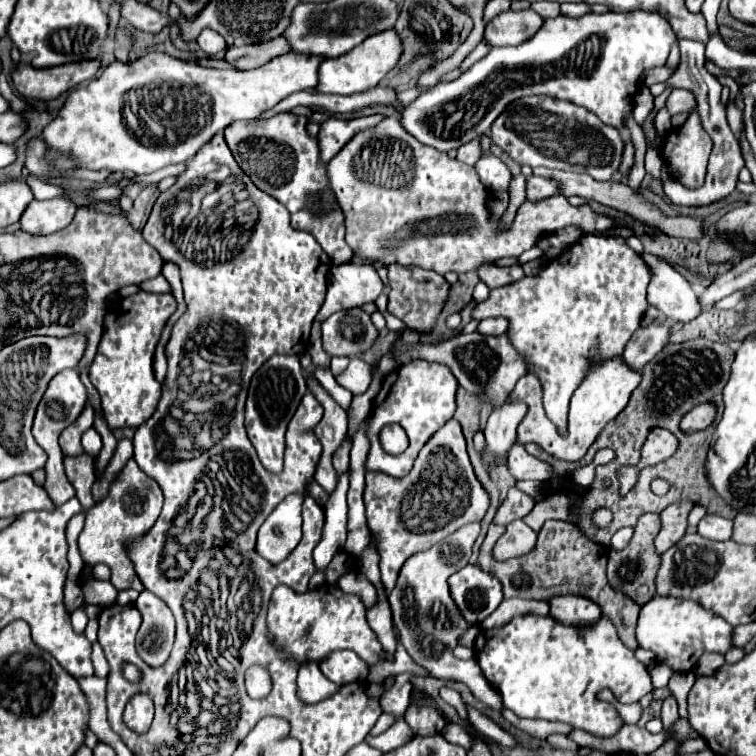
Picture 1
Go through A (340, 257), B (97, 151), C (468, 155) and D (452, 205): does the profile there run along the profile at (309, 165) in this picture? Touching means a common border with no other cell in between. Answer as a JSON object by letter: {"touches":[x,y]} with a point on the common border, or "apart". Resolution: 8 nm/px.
{"A":{"touches":[322,203]},"B":{"touches":[239,120]},"C":"apart","D":{"touches":[328,177]}}

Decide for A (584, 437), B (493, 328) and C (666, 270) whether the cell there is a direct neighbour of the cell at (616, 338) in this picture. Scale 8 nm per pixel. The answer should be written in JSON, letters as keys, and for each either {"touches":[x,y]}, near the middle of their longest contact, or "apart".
{"A":{"touches":[571,394]},"B":{"touches":[498,316]},"C":{"touches":[647,290]}}

